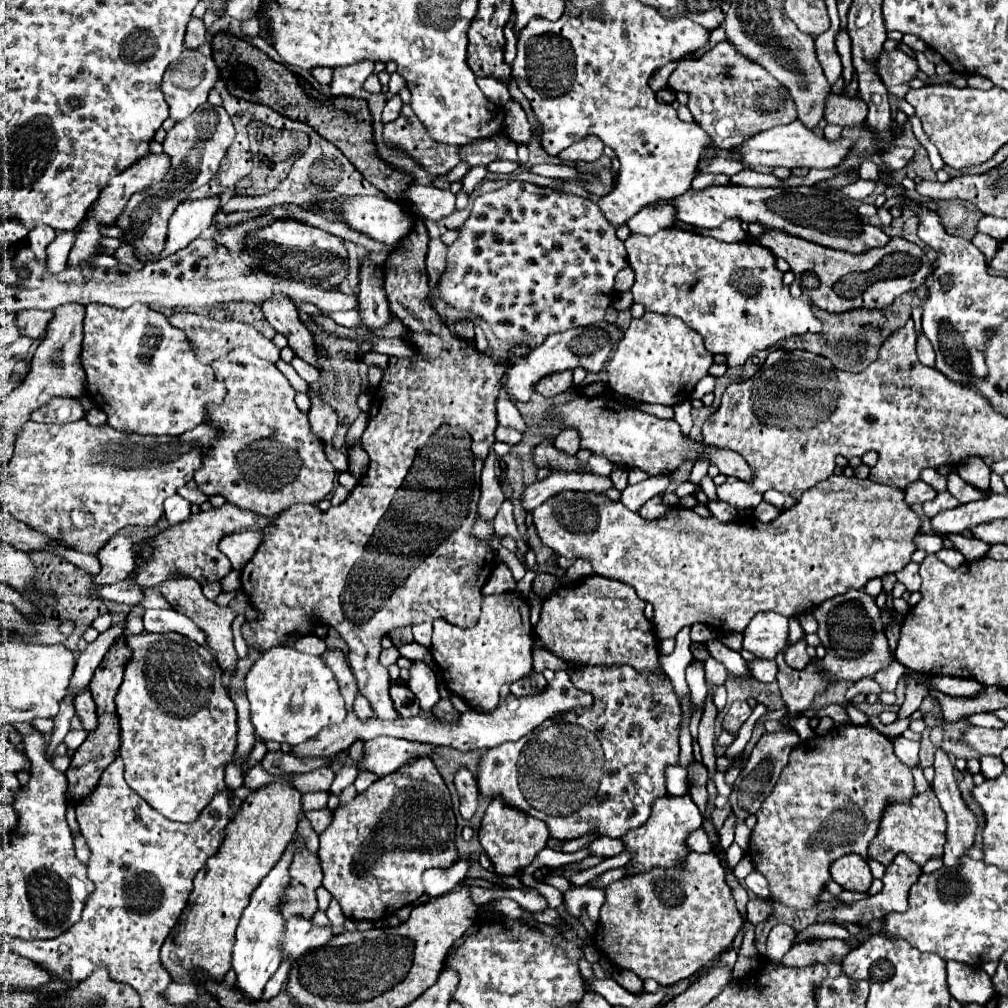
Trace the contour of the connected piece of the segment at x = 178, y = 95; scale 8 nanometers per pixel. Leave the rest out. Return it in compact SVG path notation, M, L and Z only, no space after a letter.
M190 54L188 60L170 64L160 86L164 100L170 106L170 118L182 120L190 116L208 100L208 90L214 88L218 78L220 72L210 54Z

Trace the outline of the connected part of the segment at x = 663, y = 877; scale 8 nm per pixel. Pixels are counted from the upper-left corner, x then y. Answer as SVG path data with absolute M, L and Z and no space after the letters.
M692 852L684 866L676 870L650 870L648 874L636 874L636 878L622 878L606 886L606 902L600 910L598 928L594 934L596 946L618 966L632 970L638 978L652 978L660 986L670 986L698 972L708 960L726 950L736 932L742 928L742 916L724 880L724 868L714 852Z

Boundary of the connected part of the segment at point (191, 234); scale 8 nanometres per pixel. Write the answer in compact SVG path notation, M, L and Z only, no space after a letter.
M208 196L200 200L184 200L176 208L168 226L168 250L164 256L174 254L176 250L188 246L192 240L202 236L220 210L220 198Z

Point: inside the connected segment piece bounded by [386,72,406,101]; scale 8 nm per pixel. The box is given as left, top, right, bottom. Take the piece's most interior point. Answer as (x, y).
(396, 83)

